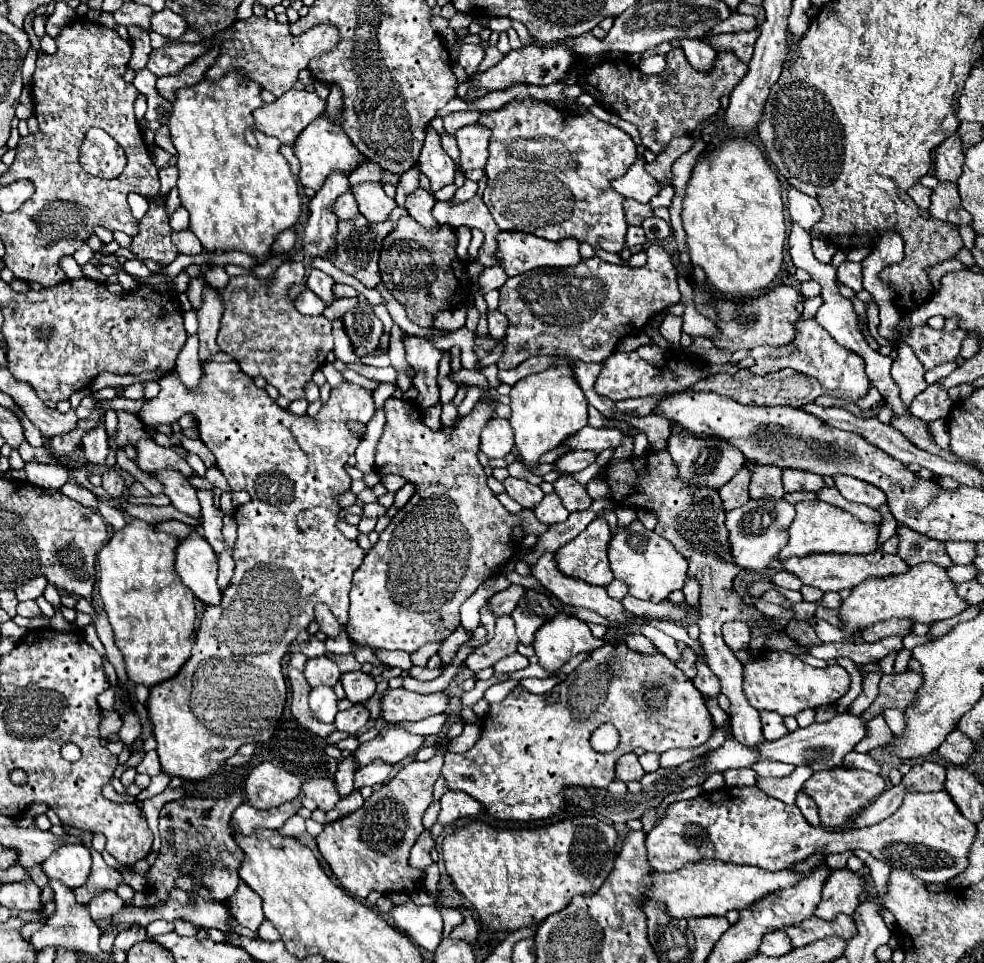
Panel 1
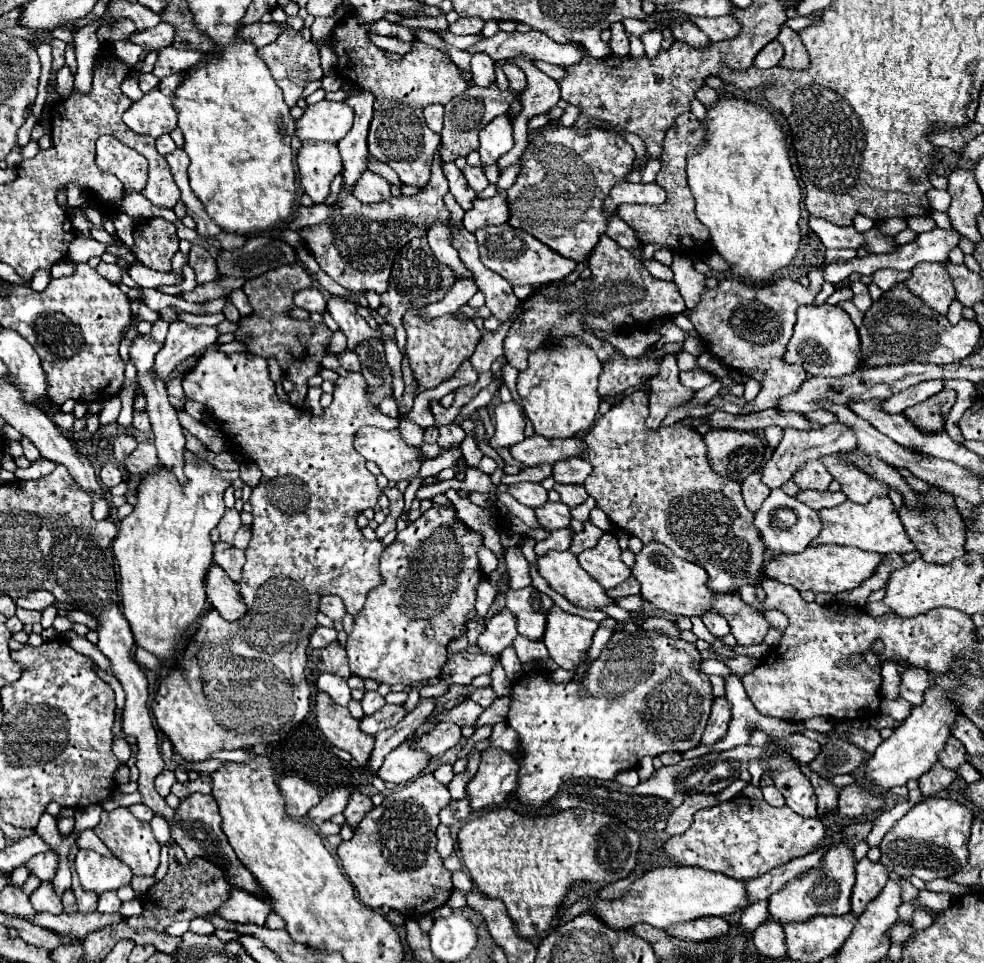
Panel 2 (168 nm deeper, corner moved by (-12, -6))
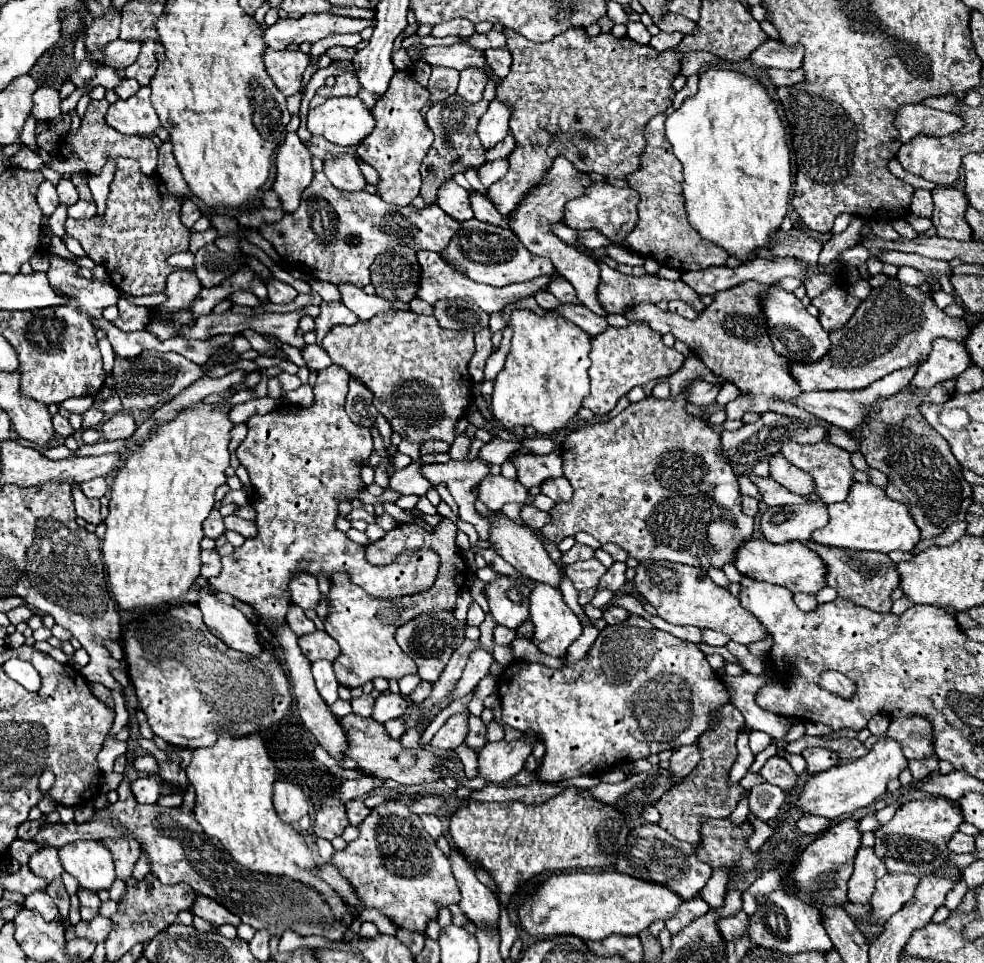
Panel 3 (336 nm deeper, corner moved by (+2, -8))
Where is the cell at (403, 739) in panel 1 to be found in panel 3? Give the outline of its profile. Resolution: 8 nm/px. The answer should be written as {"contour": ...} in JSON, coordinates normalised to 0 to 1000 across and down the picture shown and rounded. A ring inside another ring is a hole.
{"contour":[[[470,739],[470,741],[459,741],[451,754],[441,762],[437,775],[445,777],[445,779],[461,779],[465,777],[474,764],[476,764],[476,744],[478,739]]]}

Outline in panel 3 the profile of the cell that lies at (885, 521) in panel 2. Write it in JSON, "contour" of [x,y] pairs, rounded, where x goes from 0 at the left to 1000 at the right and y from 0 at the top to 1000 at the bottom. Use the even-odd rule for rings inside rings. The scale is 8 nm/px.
{"contour":[[[868,501],[864,505],[862,517],[854,523],[841,523],[843,542],[825,555],[825,561],[837,567],[854,567],[866,571],[888,571],[888,573],[907,573],[917,571],[925,573],[935,563],[935,550],[925,538],[921,525],[913,519],[900,515],[896,505],[886,501]]]}

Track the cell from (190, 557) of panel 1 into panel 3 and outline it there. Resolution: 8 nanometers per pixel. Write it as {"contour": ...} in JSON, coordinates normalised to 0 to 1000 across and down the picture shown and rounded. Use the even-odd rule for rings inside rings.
{"contour":[[[207,611],[203,615],[203,623],[201,623],[201,631],[205,633],[207,640],[207,648],[211,650],[211,654],[224,663],[230,671],[250,677],[250,679],[258,679],[264,681],[264,677],[268,675],[262,658],[256,650],[256,646],[236,627],[224,627],[217,619],[215,613]]]}

